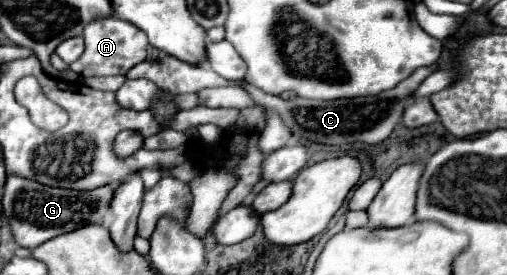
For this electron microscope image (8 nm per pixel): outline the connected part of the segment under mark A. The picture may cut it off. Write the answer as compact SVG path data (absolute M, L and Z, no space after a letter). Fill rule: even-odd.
M101 18L85 26L85 52L69 68L79 76L109 76L109 74L127 74L129 68L147 58L147 36L137 26L123 22L119 18Z

